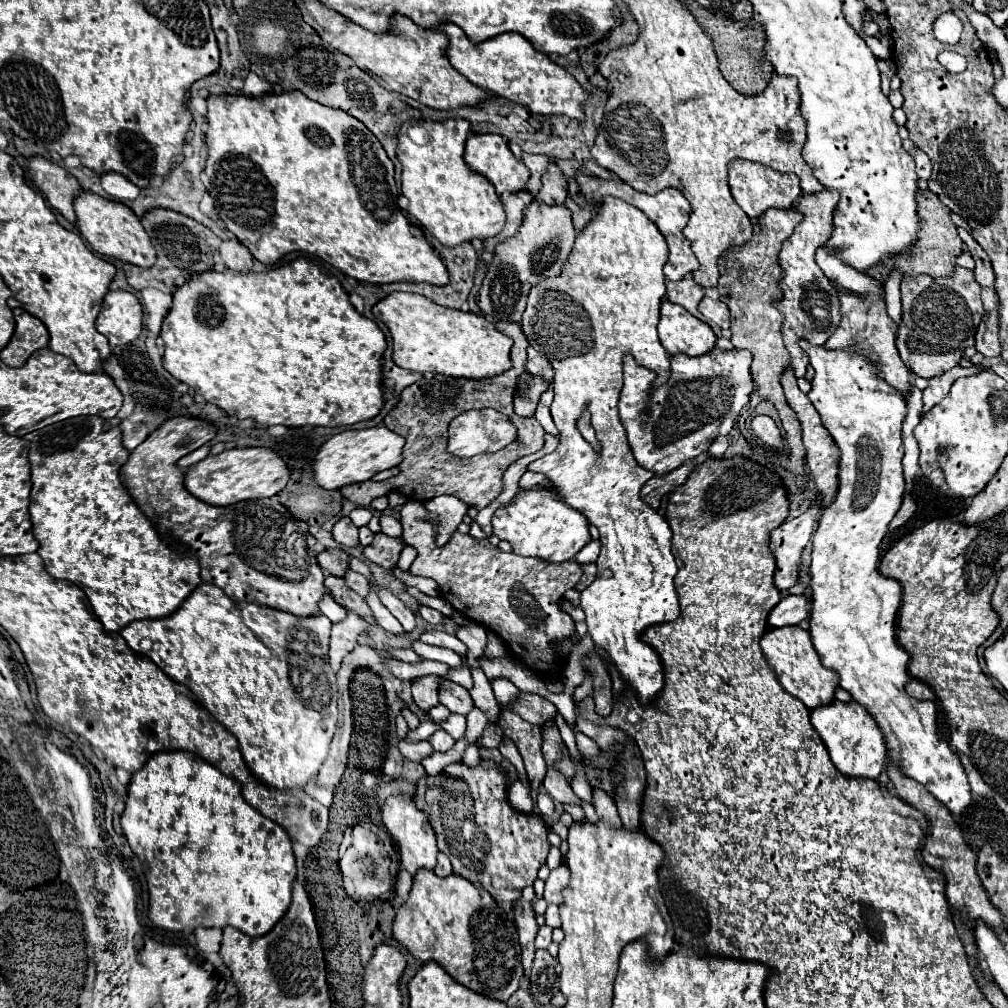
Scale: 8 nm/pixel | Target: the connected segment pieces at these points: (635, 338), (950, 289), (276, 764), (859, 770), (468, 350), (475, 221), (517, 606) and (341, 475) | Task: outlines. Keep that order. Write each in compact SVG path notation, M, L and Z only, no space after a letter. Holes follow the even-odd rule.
M605 197L601 199L599 203L599 209L595 211L593 219L587 223L587 227L577 235L575 239L575 247L571 251L571 255L567 257L565 265L561 267L561 273L555 275L555 277L549 277L541 283L537 283L531 291L529 291L529 297L527 297L527 309L523 313L523 321L521 321L521 327L523 327L523 333L529 341L531 347L535 347L539 353L547 355L549 357L549 363L553 365L553 391L555 391L555 399L551 403L551 415L553 415L553 421L555 421L555 427L560 432L559 445L553 453L533 461L529 465L529 471L537 471L537 473L543 473L547 479L551 479L551 483L555 485L557 489L557 495L569 503L569 507L585 513L585 517L589 519L591 525L595 525L599 529L599 535L601 535L601 553L599 553L599 559L597 559L597 579L581 593L581 609L585 611L587 619L587 627L589 627L589 635L593 637L595 645L605 649L613 663L617 665L617 669L621 671L623 679L635 689L637 697L641 703L649 703L663 687L663 667L661 667L661 661L657 657L657 653L645 645L643 641L639 641L639 635L643 633L643 629L647 625L655 625L655 623L667 623L671 619L677 619L679 617L679 599L677 599L677 593L675 593L675 585L673 585L673 577L677 573L677 565L675 565L675 557L671 553L671 529L669 529L669 523L665 521L665 517L661 517L657 511L649 509L641 497L639 497L639 489L643 487L645 481L649 481L655 473L647 471L647 469L641 469L629 449L629 443L627 443L627 437L625 437L625 429L619 421L619 413L617 413L617 401L619 401L619 393L621 393L621 387L623 387L623 355L625 353L631 353L637 363L641 363L643 367L647 369L657 369L657 379L655 379L655 385L661 385L667 381L669 377L669 353L663 349L663 345L659 343L659 337L657 337L657 323L659 323L659 307L661 307L661 301L663 301L663 295L665 295L665 275L663 275L663 267L665 267L665 261L667 261L667 243L663 239L663 235L659 233L657 225L653 221L647 219L647 215L643 211L639 211L637 207L617 199L617 197ZM583 409L589 409L591 411L591 423L593 423L593 429L595 430L596 437L601 443L601 451L597 453L583 437L581 433L575 429L575 421L581 417Z
M957 265L953 275L949 277L931 277L931 275L917 275L917 277L903 277L901 279L901 303L903 303L903 317L897 331L897 349L905 365L919 377L931 379L937 377L955 365L959 365L963 351L975 343L975 331L979 321L985 313L981 303L981 287L973 281L973 271L963 269Z
M201 583L175 613L161 619L131 621L121 629L121 635L133 651L147 653L173 681L187 685L197 701L237 737L243 759L253 775L275 789L303 789L319 773L337 725L337 683L327 655L329 631L331 621L321 613L293 617L291 613L257 603L231 601L219 587ZM301 641L311 641L313 647L297 647Z
M833 701L825 707L817 707L811 711L811 723L815 731L819 733L821 741L825 743L829 757L833 765L849 777L867 777L867 779L877 779L879 773L883 771L883 765L887 761L887 747L883 733L873 719L873 715L859 705L857 701Z
M391 293L385 299L381 299L373 307L373 315L381 319L393 337L393 361L409 371L417 373L441 373L447 377L465 377L465 379L485 379L495 377L511 367L509 351L511 351L511 339L495 329L493 323L489 323L485 317L475 313L463 313L457 309L441 307L423 295L415 293Z
M449 117L445 121L407 121L397 133L397 159L403 167L401 193L409 199L407 211L447 247L493 237L505 225L505 211L493 183L463 161L469 129L467 119Z
M407 501L401 509L405 543L417 549L417 559L409 571L413 575L435 579L441 597L447 599L455 611L485 625L485 629L495 635L501 635L507 649L513 653L513 659L527 669L533 669L537 677L559 677L561 671L553 671L555 665L563 663L557 655L557 645L575 637L573 619L559 609L559 603L563 601L563 593L579 583L583 575L581 565L577 561L549 563L537 557L505 553L487 539L477 541L459 531L453 533L449 545L437 547L433 527L427 521L421 521L423 515L423 505L415 501Z
M385 425L371 427L371 429L349 429L339 435L333 435L329 441L325 441L315 457L313 471L317 477L317 483L323 489L343 489L347 485L369 481L375 473L397 467L401 463L405 439L393 431L389 431Z

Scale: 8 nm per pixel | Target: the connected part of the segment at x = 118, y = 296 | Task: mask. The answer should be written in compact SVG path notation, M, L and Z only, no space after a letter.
M109 291L103 297L103 305L95 327L103 333L111 347L127 345L141 333L143 309L139 299L129 291Z

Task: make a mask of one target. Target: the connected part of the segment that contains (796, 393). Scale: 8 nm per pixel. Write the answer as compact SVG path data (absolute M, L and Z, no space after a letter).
M787 367L781 375L781 385L783 385L783 391L785 391L785 397L787 397L787 403L789 407L797 413L797 419L801 423L801 437L803 437L803 445L805 445L805 465L807 465L807 471L809 475L813 477L815 485L817 485L817 491L821 493L821 505L823 507L829 507L837 495L837 465L839 465L839 451L837 451L837 445L835 441L829 437L827 429L821 425L821 419L819 419L819 413L815 411L815 407L811 405L811 401L807 399L805 393L801 393L801 389L797 387L797 377L793 375L791 367Z

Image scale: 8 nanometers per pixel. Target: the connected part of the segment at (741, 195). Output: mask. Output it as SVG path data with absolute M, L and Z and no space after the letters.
M735 159L727 167L729 167L729 187L731 187L731 195L733 195L733 199L739 203L739 207L751 219L759 217L761 213L765 213L771 207L775 207L775 209L787 209L801 195L799 177L797 175L779 173L779 171L775 171L771 167L765 167L761 163L753 163L753 161L745 161L745 159Z

